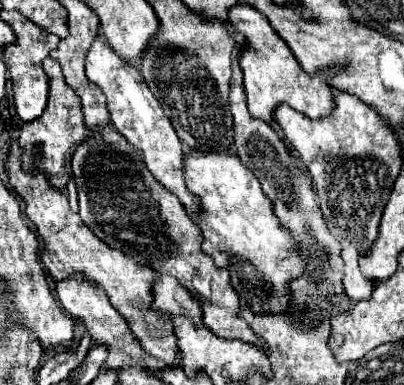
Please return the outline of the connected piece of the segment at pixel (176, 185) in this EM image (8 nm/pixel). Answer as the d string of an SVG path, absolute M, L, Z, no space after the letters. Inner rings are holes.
M99 34L89 48L87 60L85 60L85 74L87 78L101 88L101 92L107 98L107 108L111 112L111 122L119 130L121 136L127 138L129 144L139 148L143 152L143 162L147 170L171 192L175 194L185 210L195 216L199 214L199 198L189 194L183 178L183 148L177 138L177 132L171 126L171 120L161 110L157 98L151 94L149 86L143 82L141 72L135 66L129 66L123 62L105 42L105 38Z

